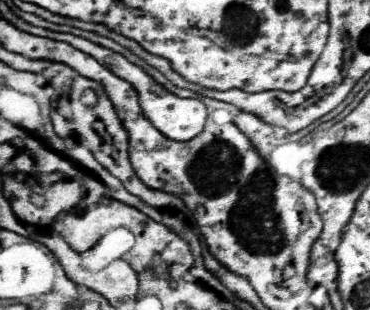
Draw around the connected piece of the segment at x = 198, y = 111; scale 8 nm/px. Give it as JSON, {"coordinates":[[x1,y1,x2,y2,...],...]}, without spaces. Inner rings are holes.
{"coordinates":[[19,22,19,28,29,32,29,34,35,34,35,36,45,36,45,38,55,38,55,40,61,40,61,42,71,42,71,46,75,46,77,50,83,50,85,54,91,54,93,58,99,58,99,62,103,62,103,66,107,66,113,74,119,74,119,78,123,78,125,82,131,82,131,86,135,86,137,94,141,96,141,104,143,106,143,114,147,114,147,120,167,138,171,140,177,140,177,142,187,142,195,136,201,134,203,126,205,126,205,120,207,120,207,108,201,100,197,98,177,98,175,94,167,92,161,84,157,84,149,74,145,74,139,66,127,62,121,54,115,54,107,48,101,48,85,38,79,38,79,36,73,36,73,34,57,34,57,32,49,32,49,30,43,30,43,28,31,28,27,24,21,24]]}

